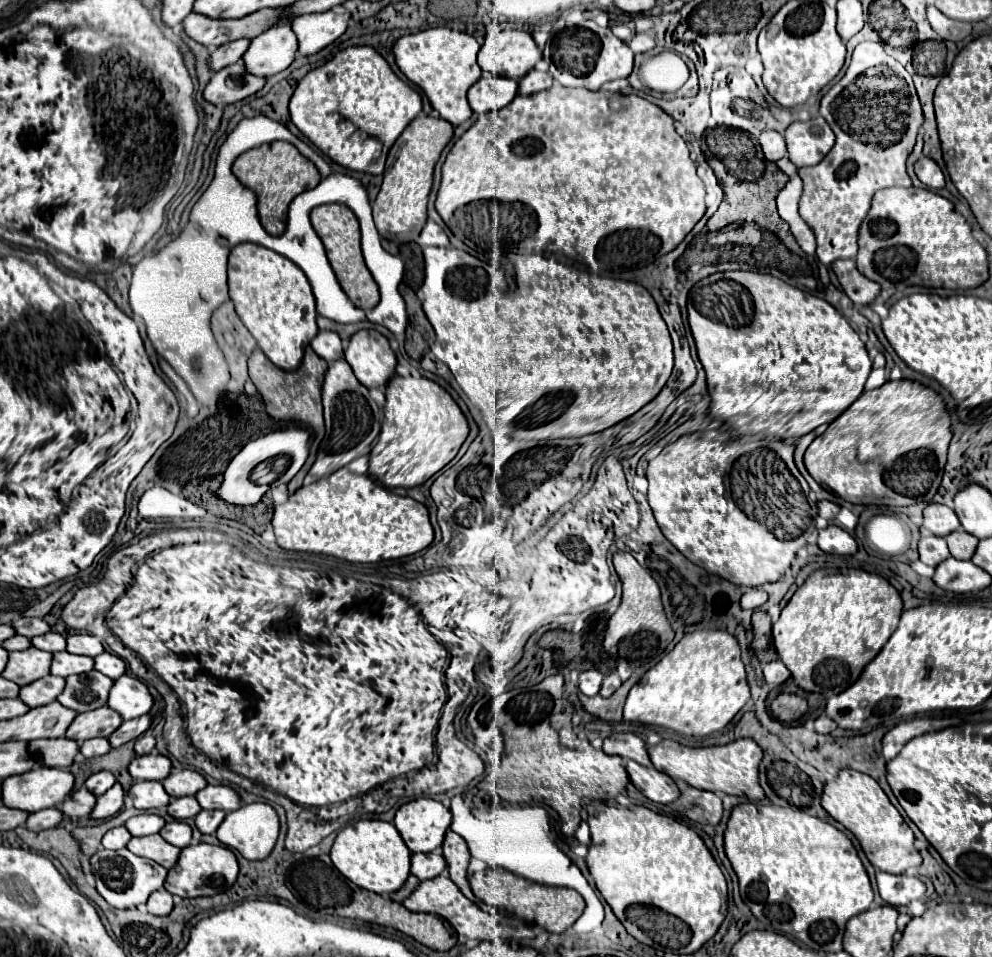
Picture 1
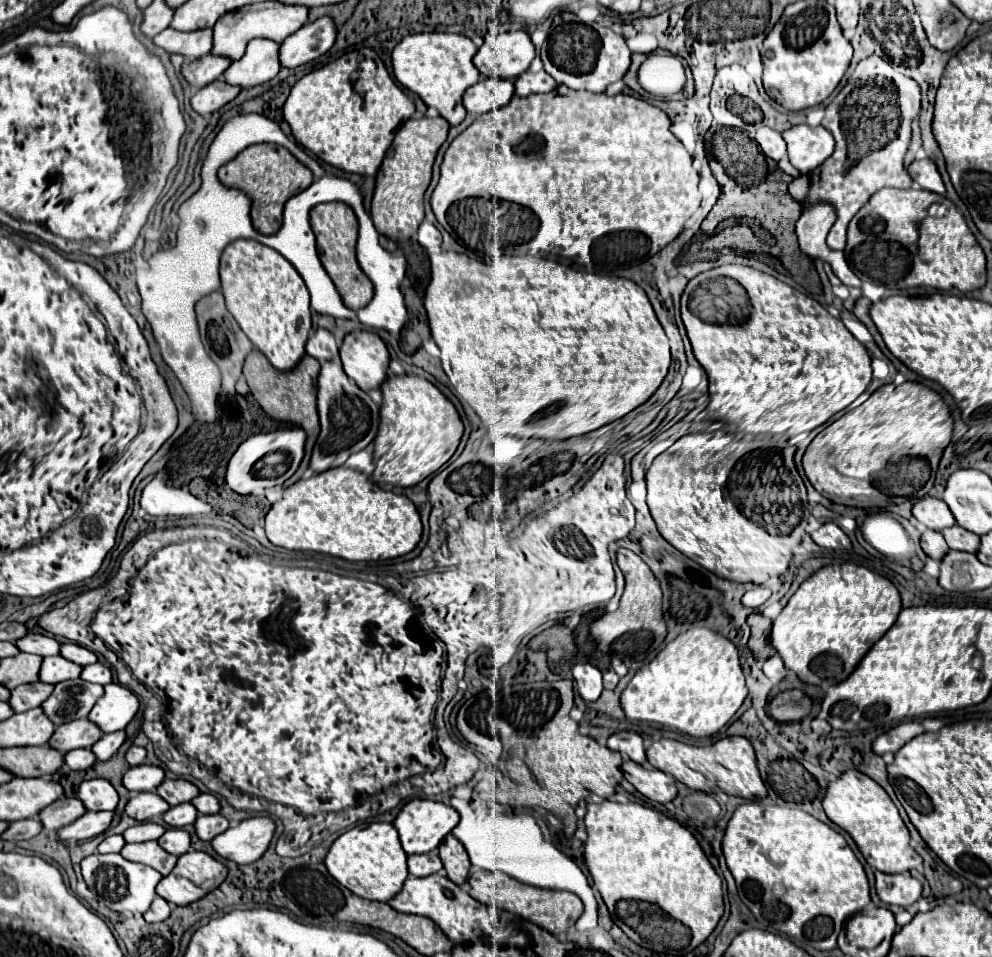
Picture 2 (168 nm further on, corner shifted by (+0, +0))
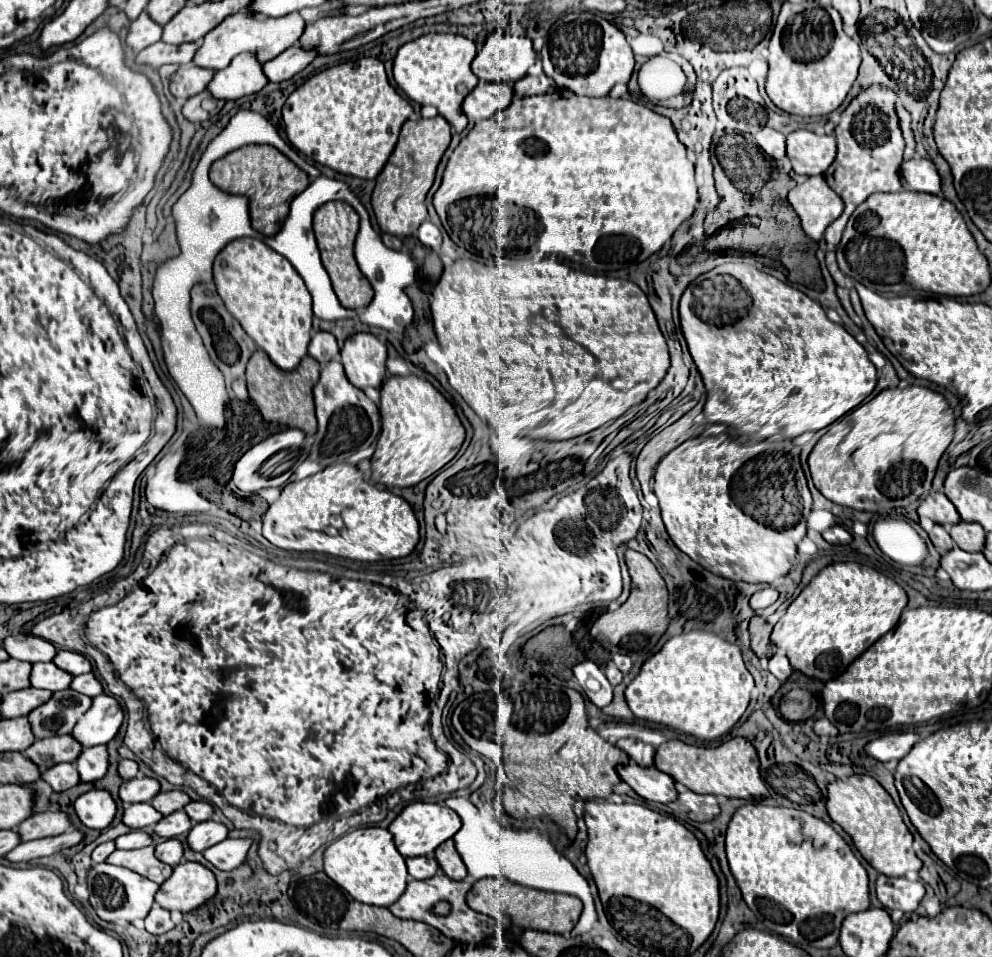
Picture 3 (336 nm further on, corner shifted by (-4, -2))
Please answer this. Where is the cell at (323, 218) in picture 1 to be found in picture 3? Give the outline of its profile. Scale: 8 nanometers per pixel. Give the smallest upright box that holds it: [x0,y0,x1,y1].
[313,201,373,309]

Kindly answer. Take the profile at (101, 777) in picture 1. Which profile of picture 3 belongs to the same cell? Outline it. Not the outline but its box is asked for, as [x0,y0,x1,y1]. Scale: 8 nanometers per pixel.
[75,789,117,829]

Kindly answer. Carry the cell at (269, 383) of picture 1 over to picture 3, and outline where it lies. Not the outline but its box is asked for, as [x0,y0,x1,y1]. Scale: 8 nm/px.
[247,349,319,435]

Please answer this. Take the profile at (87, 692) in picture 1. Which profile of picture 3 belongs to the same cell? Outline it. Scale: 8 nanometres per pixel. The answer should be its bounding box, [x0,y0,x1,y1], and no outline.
[29,687,91,739]

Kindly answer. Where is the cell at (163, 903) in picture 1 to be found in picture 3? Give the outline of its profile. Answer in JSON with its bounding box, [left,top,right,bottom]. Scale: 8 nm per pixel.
[145,903,175,935]

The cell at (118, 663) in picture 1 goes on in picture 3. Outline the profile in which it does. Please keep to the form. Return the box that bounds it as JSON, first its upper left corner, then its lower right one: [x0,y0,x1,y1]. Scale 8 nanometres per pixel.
[71,671,103,697]

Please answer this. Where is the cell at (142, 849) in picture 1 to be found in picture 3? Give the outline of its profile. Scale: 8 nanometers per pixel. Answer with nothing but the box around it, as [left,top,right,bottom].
[107,847,173,885]

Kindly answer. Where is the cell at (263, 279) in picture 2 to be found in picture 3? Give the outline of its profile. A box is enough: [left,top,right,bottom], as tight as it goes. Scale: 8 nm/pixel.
[213,239,311,371]

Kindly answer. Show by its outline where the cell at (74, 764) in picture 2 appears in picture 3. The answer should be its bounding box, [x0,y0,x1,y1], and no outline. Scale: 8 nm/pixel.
[41,763,79,791]

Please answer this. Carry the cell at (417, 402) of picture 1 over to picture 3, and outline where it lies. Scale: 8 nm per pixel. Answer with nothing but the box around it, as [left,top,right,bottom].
[371,375,465,487]

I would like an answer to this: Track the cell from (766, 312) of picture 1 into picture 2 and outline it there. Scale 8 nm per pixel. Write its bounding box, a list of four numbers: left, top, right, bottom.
[681,265,872,435]

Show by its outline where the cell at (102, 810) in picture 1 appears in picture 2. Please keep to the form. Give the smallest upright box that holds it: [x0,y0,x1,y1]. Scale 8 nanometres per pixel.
[53,811,113,841]

